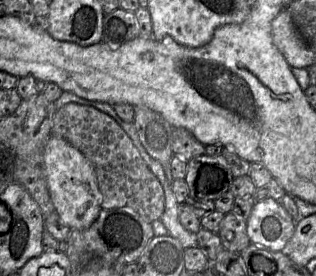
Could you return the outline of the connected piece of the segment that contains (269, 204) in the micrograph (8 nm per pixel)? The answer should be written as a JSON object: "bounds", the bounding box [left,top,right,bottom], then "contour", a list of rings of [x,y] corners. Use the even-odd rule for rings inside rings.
{"bounds":[246,197,296,252],"contour":[[[271,197],[256,202],[246,220],[251,243],[271,250],[285,252],[295,232],[296,219]]]}

